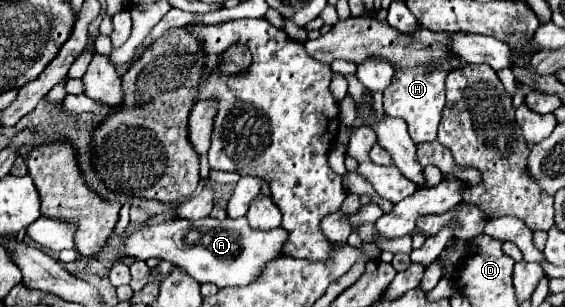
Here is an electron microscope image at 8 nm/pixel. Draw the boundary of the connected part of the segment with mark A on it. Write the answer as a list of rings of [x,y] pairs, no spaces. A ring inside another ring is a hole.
[[[199,219],[195,223],[191,221],[163,221],[157,225],[145,225],[131,235],[123,237],[121,257],[133,257],[135,261],[145,261],[149,257],[165,259],[177,267],[181,267],[185,273],[189,273],[199,283],[213,283],[217,287],[229,287],[229,285],[247,285],[255,279],[259,273],[259,267],[263,263],[269,263],[271,259],[279,257],[279,247],[283,247],[283,239],[287,239],[287,233],[277,227],[271,231],[259,231],[251,229],[247,219]],[[189,229],[197,229],[201,233],[201,241],[195,245],[185,243],[185,235]]]

